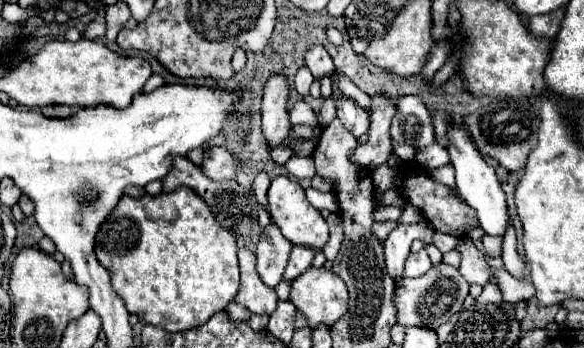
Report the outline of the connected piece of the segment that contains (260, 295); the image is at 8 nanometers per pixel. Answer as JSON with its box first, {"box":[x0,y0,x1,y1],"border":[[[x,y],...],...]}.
{"box":[235,249,277,315],"border":[[[239,249],[239,269],[241,269],[241,285],[235,295],[235,301],[249,309],[253,315],[271,315],[277,307],[275,289],[267,287],[257,269],[255,269],[255,255],[247,249]]]}

